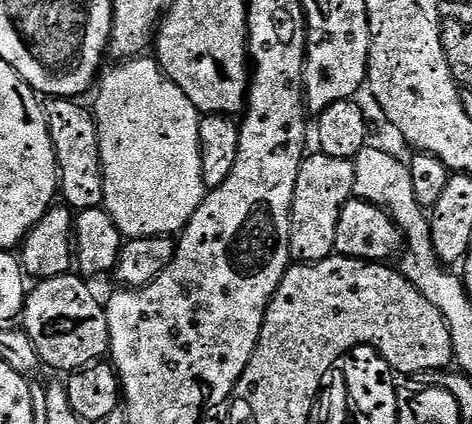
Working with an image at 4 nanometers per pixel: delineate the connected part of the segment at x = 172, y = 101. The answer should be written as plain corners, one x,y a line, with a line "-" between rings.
137,56
117,66
120,66
117,70
103,75
104,83
102,78
100,95
94,105
100,159
104,165
103,209
108,211
114,224
118,224
125,239
179,235
204,202
206,193
200,155
202,115
190,104
190,96
165,76
155,57

